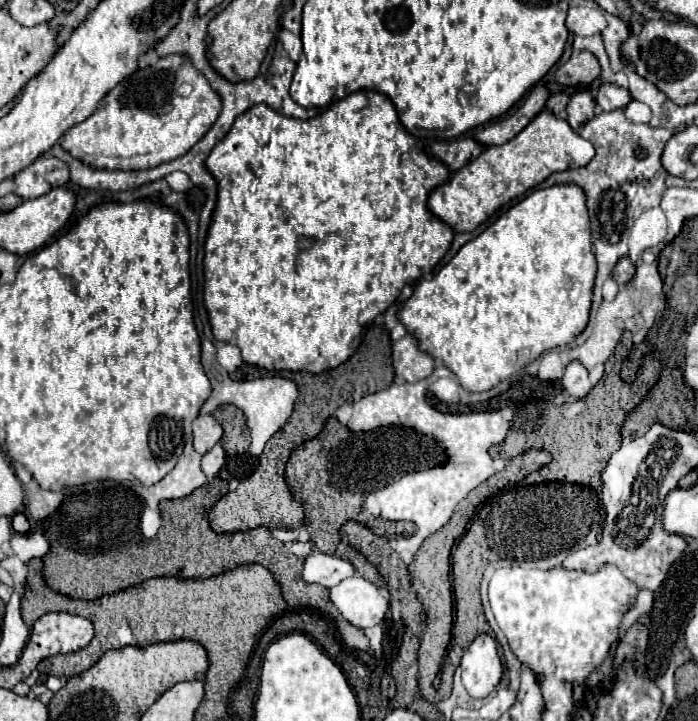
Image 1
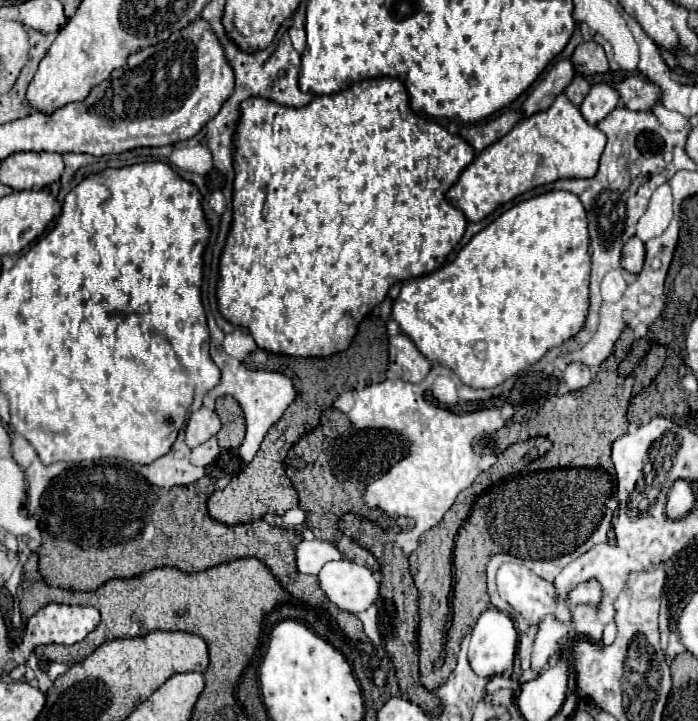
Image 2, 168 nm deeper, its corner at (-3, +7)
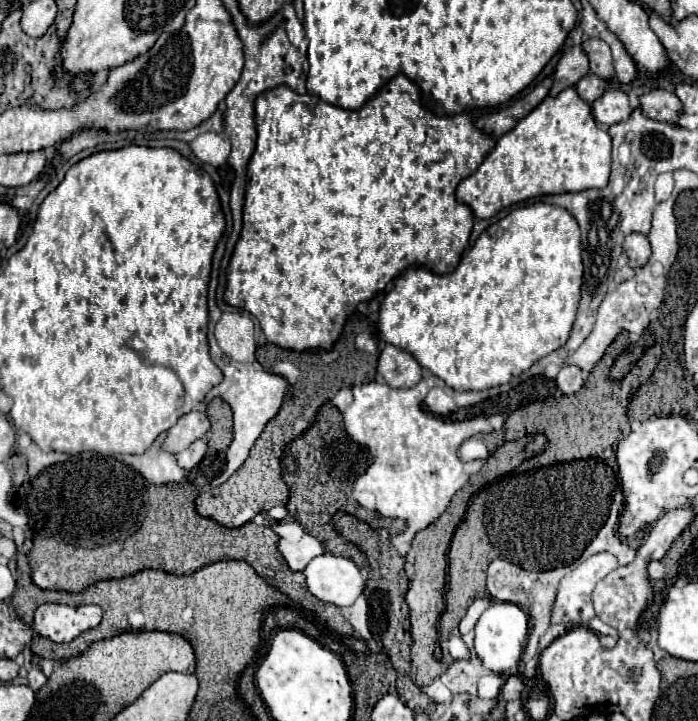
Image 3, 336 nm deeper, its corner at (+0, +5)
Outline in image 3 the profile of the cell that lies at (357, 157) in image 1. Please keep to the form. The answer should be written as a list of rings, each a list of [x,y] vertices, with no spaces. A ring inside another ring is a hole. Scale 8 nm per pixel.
[[[395,75],[387,81],[363,107],[343,109],[331,103],[321,101],[317,95],[305,93],[297,95],[289,87],[275,87],[261,93],[255,99],[255,125],[257,125],[257,145],[247,165],[247,187],[245,187],[245,205],[243,205],[243,229],[239,241],[233,249],[231,261],[227,265],[227,287],[225,303],[237,309],[243,309],[257,317],[261,331],[267,341],[283,349],[307,351],[307,349],[331,349],[339,339],[347,317],[357,309],[359,303],[369,301],[377,291],[385,289],[393,279],[397,279],[407,267],[427,267],[431,273],[451,273],[461,257],[461,251],[467,245],[473,213],[467,205],[455,201],[455,187],[469,177],[481,161],[487,157],[495,141],[473,127],[473,121],[467,113],[463,115],[445,115],[437,117],[421,103],[419,87],[405,75]]]

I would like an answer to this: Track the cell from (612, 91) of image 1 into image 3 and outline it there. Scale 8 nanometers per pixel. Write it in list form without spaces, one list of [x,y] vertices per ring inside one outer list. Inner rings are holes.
[[[653,89],[653,91],[647,91],[647,93],[639,95],[639,109],[649,119],[675,123],[677,115],[679,115],[679,109],[681,109],[681,101],[671,91]]]

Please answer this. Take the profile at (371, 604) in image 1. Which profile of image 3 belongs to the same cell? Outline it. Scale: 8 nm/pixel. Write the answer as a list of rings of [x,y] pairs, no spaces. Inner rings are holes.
[[[321,555],[315,557],[303,571],[307,577],[307,589],[321,599],[337,607],[349,607],[365,591],[365,579],[359,567],[345,557]]]

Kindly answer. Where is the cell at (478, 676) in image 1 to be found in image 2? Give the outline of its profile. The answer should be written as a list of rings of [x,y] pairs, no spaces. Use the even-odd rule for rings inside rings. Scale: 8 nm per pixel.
[[[492,607],[492,609],[484,611],[478,617],[478,621],[476,621],[474,629],[472,629],[470,651],[468,651],[470,667],[480,677],[492,677],[492,675],[500,675],[504,671],[510,671],[512,665],[514,665],[516,647],[518,647],[518,631],[516,631],[514,619]]]

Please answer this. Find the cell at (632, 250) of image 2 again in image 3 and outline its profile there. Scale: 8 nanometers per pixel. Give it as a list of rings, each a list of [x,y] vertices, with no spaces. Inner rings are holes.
[[[631,233],[631,235],[627,235],[627,239],[625,239],[625,243],[623,243],[623,249],[625,249],[627,257],[629,257],[627,265],[633,267],[633,269],[643,267],[643,265],[649,261],[649,257],[651,257],[649,241],[647,241],[647,237],[641,235],[641,233]]]

